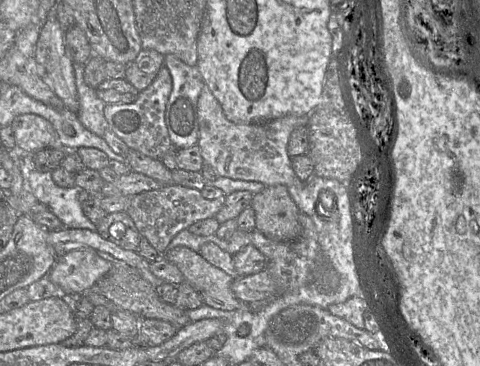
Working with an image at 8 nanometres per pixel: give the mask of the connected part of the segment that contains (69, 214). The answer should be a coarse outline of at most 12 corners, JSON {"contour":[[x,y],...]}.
{"contour":[[31,170],[29,191],[63,228],[96,230],[83,213],[91,197],[61,188],[50,172]]}

